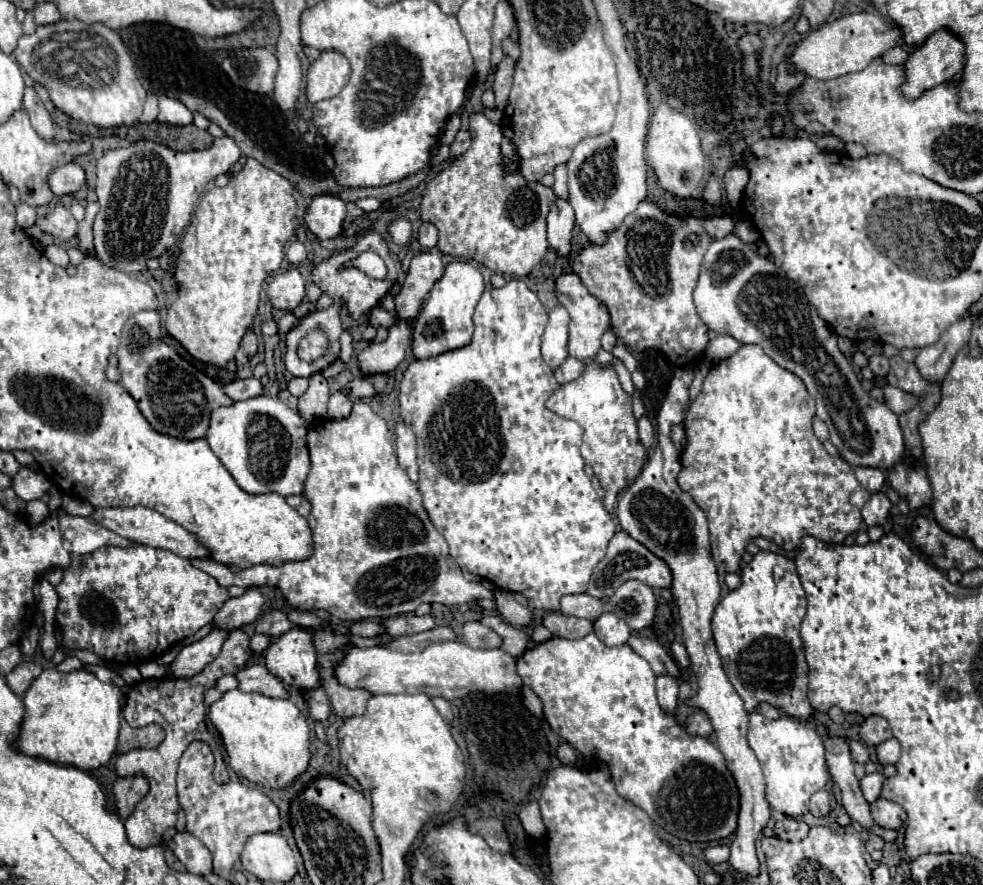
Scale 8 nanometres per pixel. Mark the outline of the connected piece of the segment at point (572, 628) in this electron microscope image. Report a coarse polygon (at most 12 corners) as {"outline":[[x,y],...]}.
{"outline":[[548,611],[542,623],[556,637],[584,637],[588,619]]}

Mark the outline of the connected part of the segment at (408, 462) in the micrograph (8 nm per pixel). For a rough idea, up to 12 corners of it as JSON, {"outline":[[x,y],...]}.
{"outline":[[396,423],[396,455],[408,477],[418,481],[416,437],[408,425]]}

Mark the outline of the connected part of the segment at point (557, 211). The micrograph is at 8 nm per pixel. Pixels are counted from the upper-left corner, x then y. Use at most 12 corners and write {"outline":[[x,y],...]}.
{"outline":[[556,199],[548,213],[548,243],[570,253],[574,211]]}

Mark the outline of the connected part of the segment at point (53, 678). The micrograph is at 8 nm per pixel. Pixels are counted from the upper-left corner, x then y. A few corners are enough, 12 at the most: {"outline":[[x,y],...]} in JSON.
{"outline":[[44,669],[16,745],[84,771],[118,745],[124,691]]}

